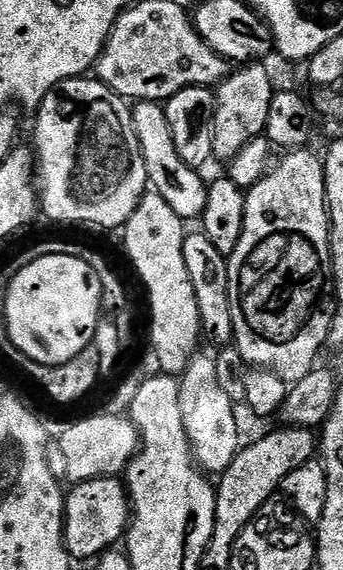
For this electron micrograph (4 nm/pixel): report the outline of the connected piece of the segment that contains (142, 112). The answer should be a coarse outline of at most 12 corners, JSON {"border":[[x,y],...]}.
{"border":[[164,104],[132,106],[152,192],[200,218],[209,186],[183,163]]}

